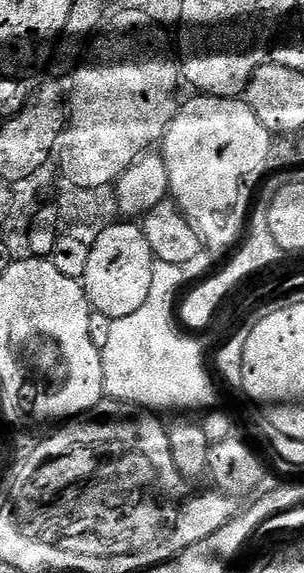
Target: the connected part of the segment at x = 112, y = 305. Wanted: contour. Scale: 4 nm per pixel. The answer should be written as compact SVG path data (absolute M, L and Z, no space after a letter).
M125 222L129 224L111 224L107 229L104 230L103 233L100 234L99 237L96 238L95 241L90 241L89 247L91 249L91 253L89 254L89 266L85 266L85 274L82 278L82 285L87 290L87 298L91 302L92 309L96 312L100 312L101 314L110 317L112 321L120 320L123 316L128 316L129 314L133 314L133 310L137 310L141 306L141 302L145 302L145 298L149 298L149 286L153 286L153 270L155 269L155 265L157 263L156 256L151 251L150 244L146 240L146 234L144 229L140 227L135 222Z

